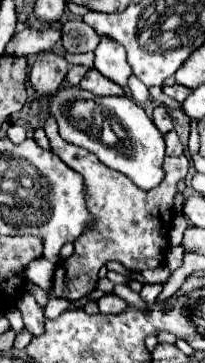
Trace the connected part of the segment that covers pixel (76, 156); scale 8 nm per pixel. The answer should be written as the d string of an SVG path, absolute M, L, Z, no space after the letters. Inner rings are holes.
M49 117L43 129L51 141L51 151L65 165L69 165L73 171L83 175L85 187L87 187L87 207L95 215L95 225L91 231L83 233L75 241L75 253L69 259L63 259L61 265L55 269L53 285L49 291L33 283L27 283L25 289L35 297L35 301L41 307L45 307L51 297L75 301L89 295L97 287L99 269L109 261L121 261L129 271L135 271L135 273L159 267L165 261L165 251L169 247L167 235L173 221L173 201L177 193L177 183L185 179L189 169L189 159L185 155L165 157L163 181L149 191L143 191L129 177L109 169L89 151L83 151L83 147L75 147L63 141L61 135L57 133L55 119Z

